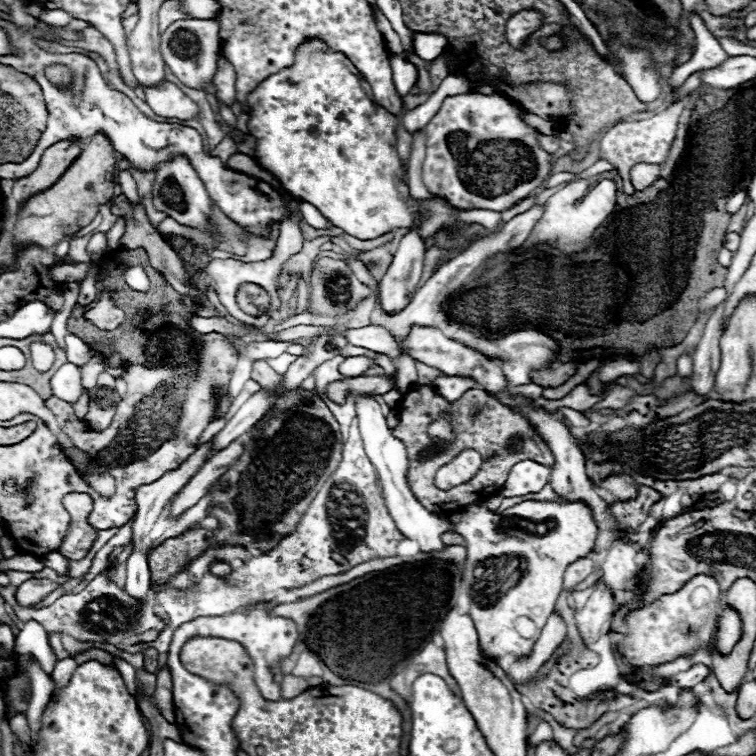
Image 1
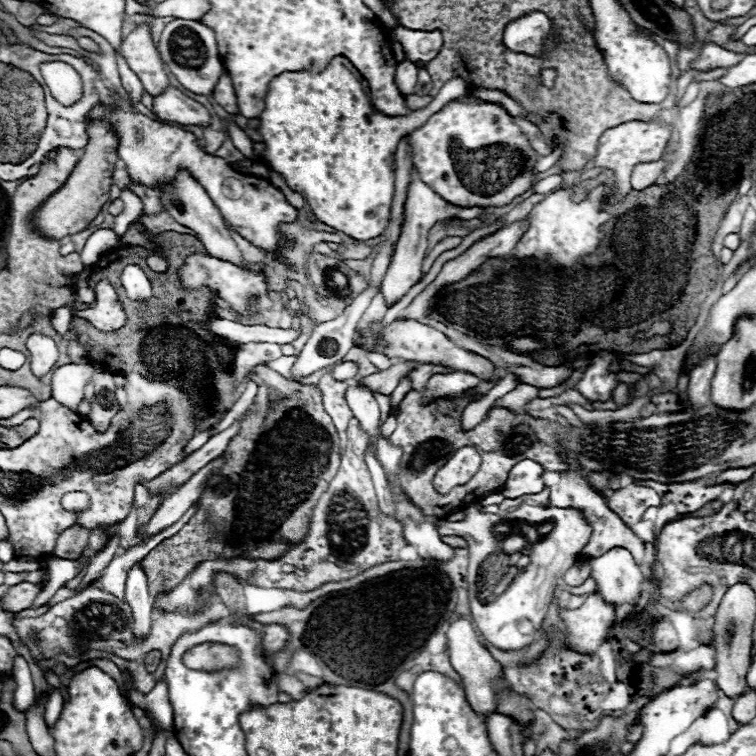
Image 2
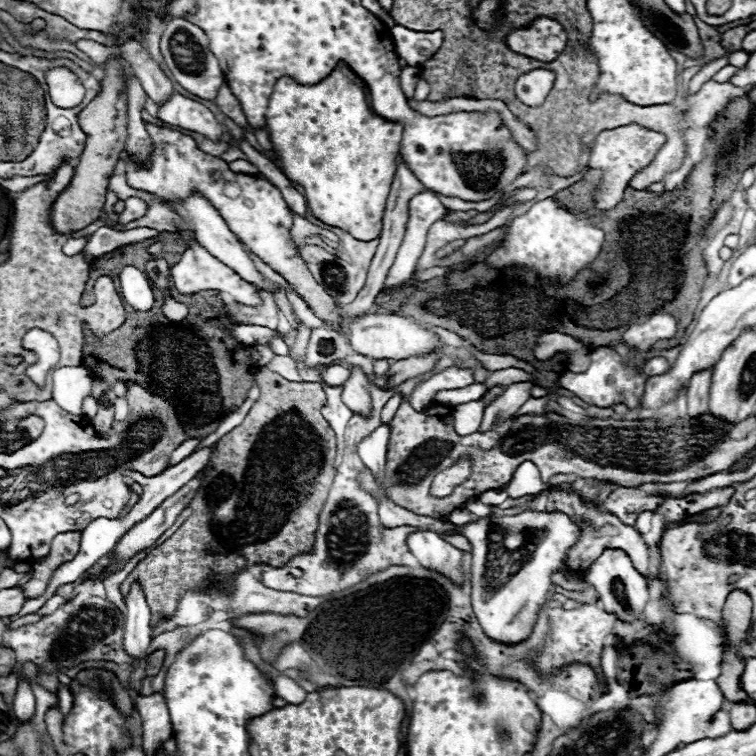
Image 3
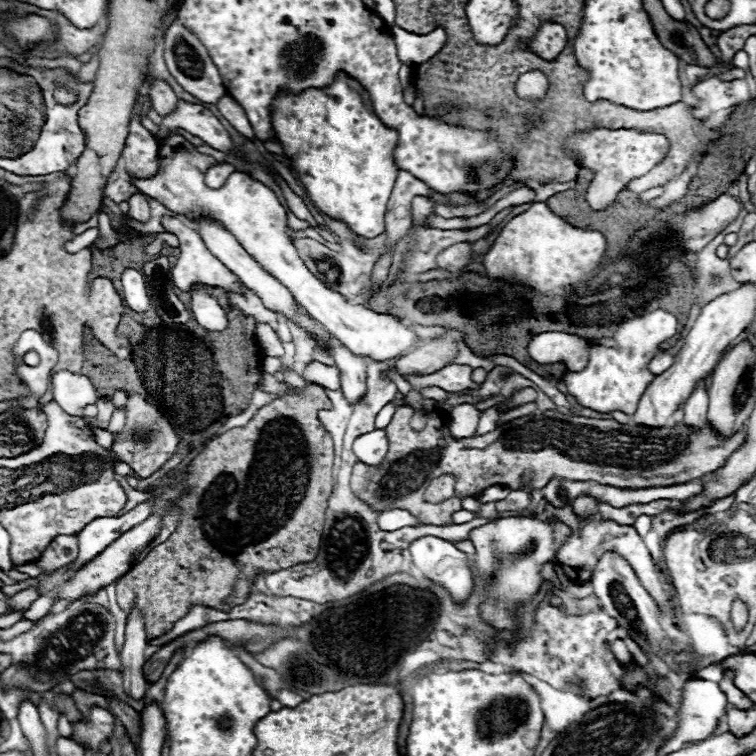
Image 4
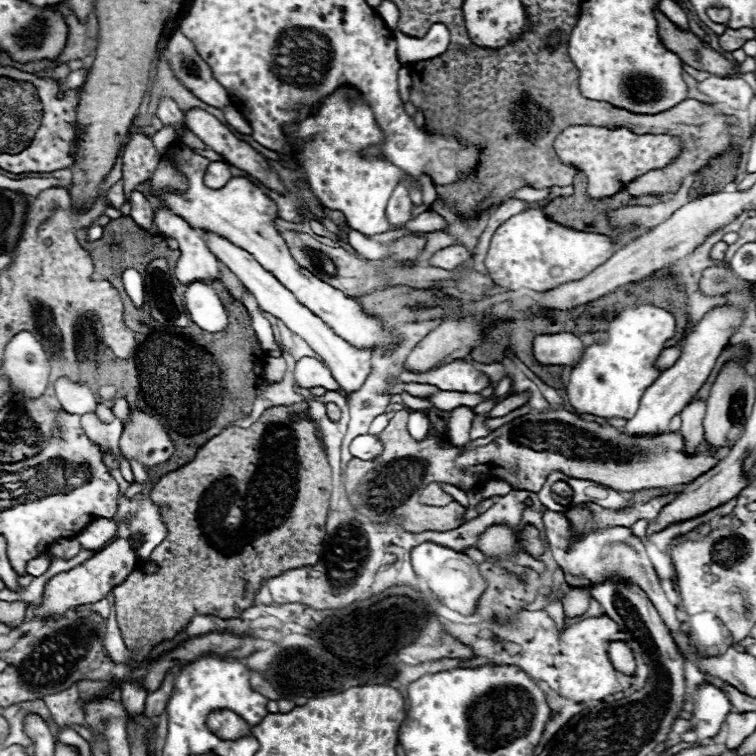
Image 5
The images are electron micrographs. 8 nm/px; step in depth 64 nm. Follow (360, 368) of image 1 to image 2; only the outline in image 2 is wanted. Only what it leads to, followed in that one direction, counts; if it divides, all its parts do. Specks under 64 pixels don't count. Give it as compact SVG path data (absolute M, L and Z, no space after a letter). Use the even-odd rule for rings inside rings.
M340 362L334 366L334 378L336 380L352 380L358 374L356 362Z

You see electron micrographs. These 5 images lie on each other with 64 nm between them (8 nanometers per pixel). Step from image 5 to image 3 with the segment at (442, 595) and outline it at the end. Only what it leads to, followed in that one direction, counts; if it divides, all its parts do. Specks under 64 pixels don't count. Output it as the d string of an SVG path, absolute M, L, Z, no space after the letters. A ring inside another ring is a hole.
M430 530L412 532L408 534L408 548L424 568L442 572L456 582L464 580L460 570L462 552L448 544L446 540L442 540L440 534Z

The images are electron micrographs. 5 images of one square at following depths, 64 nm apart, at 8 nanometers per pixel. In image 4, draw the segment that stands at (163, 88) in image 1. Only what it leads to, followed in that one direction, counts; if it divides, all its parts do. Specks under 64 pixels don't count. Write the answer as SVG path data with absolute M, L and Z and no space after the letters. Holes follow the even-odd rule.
M178 100L176 110L162 118L158 134L164 136L166 132L174 132L176 128L188 130L190 134L202 138L206 144L210 144L216 150L234 150L234 144L224 126L220 124L220 120L200 104Z

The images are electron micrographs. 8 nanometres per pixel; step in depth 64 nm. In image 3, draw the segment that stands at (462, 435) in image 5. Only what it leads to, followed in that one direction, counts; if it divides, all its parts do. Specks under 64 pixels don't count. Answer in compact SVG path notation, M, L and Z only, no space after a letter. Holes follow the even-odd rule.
M494 386L484 398L476 400L476 402L466 402L466 404L460 404L460 406L454 406L452 408L452 416L454 416L454 428L460 436L466 436L466 434L472 434L480 428L482 424L482 418L484 418L484 410L490 406L490 402L494 398L498 398L500 394L506 392L508 386Z

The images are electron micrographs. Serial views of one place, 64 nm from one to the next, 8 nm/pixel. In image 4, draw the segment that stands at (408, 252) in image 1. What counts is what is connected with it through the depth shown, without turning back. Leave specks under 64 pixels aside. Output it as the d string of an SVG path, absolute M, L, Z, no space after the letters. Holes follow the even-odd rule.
M414 196L414 200L412 200L412 226L422 228L422 224L426 222L426 218L430 214L434 214L434 200L430 200L426 196Z

